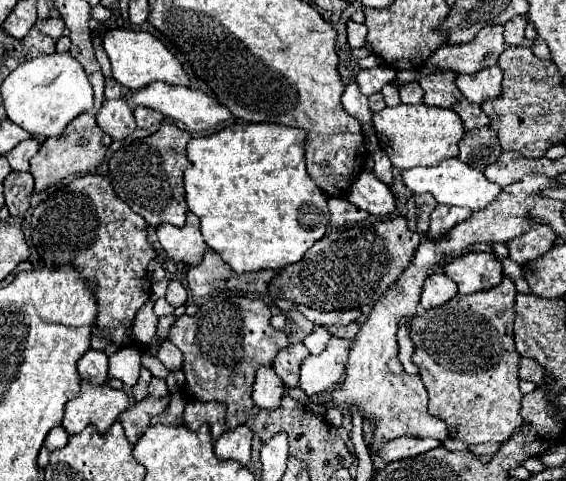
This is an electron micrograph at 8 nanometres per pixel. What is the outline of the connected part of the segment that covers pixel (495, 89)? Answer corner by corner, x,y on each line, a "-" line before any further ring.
494,65
494,67
482,69
474,75
458,75
456,85
468,101
482,105
484,101
490,101
496,95
500,97
500,93
502,93
502,69
498,65

